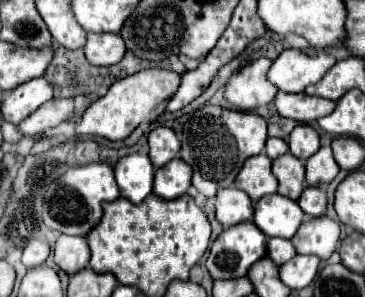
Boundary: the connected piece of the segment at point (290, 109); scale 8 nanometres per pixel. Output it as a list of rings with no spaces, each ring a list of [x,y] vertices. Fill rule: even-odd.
[[[278,93],[274,97],[274,107],[282,117],[294,119],[298,123],[312,123],[316,119],[320,119],[322,115],[328,115],[330,111],[334,111],[336,103],[334,101],[326,101],[322,97],[308,97],[306,93]]]

